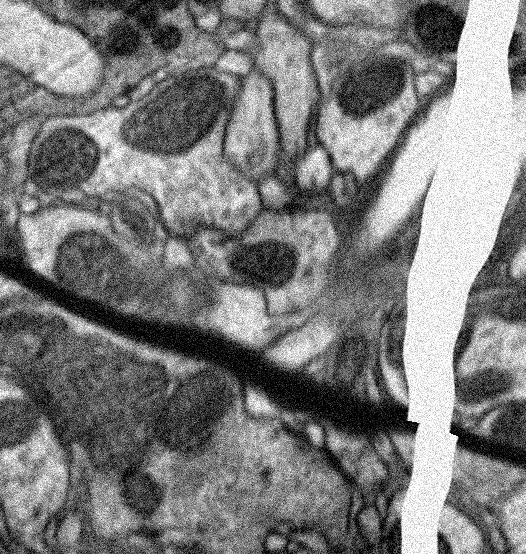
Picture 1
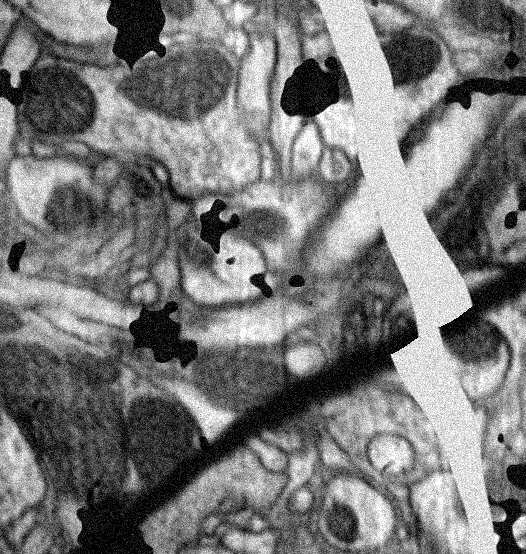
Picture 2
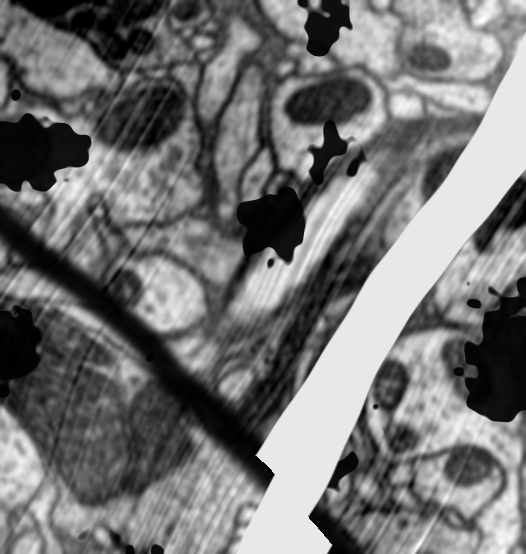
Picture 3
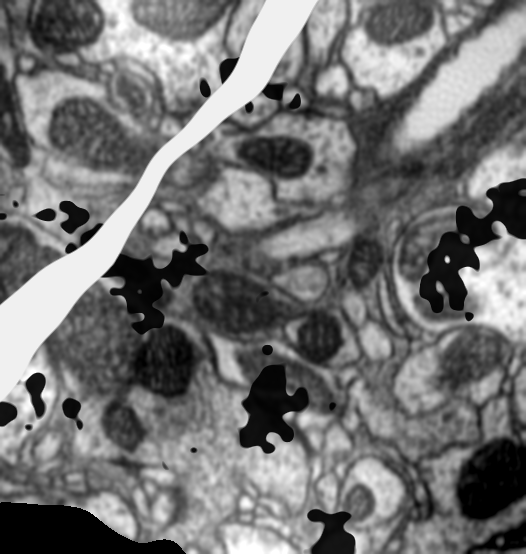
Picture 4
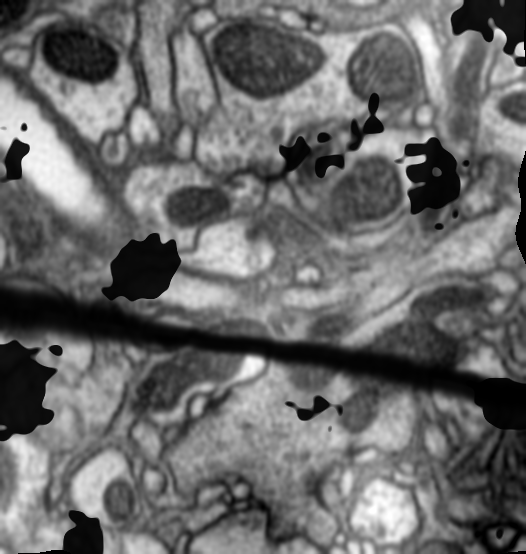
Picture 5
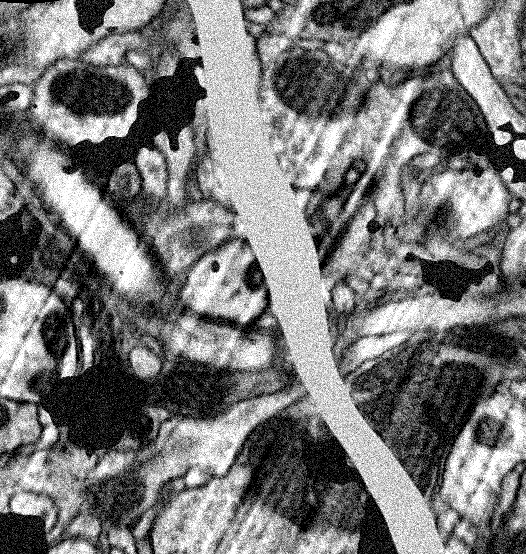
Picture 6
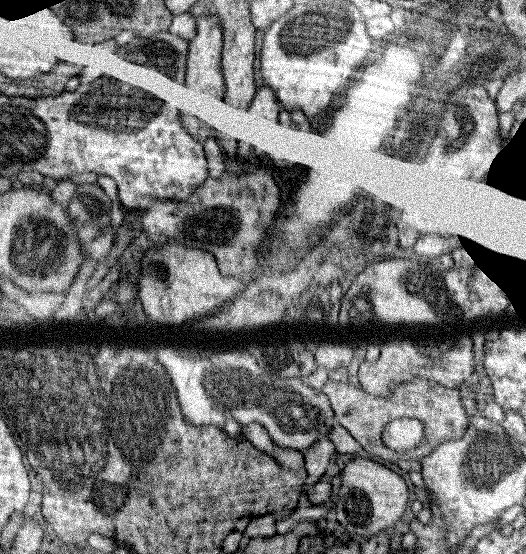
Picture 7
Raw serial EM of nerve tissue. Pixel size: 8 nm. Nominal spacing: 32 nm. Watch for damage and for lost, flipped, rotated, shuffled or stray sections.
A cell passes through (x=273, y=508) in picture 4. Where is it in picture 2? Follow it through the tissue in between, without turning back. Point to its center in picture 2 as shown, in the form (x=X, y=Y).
(x=240, y=517)

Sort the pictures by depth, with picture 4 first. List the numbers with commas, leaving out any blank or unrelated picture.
4, 1, 5, 7, 2, 6, 3

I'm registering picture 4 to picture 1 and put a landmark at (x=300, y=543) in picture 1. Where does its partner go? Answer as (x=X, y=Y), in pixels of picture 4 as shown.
(x=266, y=506)

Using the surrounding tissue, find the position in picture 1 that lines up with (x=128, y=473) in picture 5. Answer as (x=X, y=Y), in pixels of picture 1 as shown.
(x=392, y=514)

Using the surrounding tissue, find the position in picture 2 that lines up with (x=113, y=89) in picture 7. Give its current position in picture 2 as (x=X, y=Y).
(x=169, y=72)

